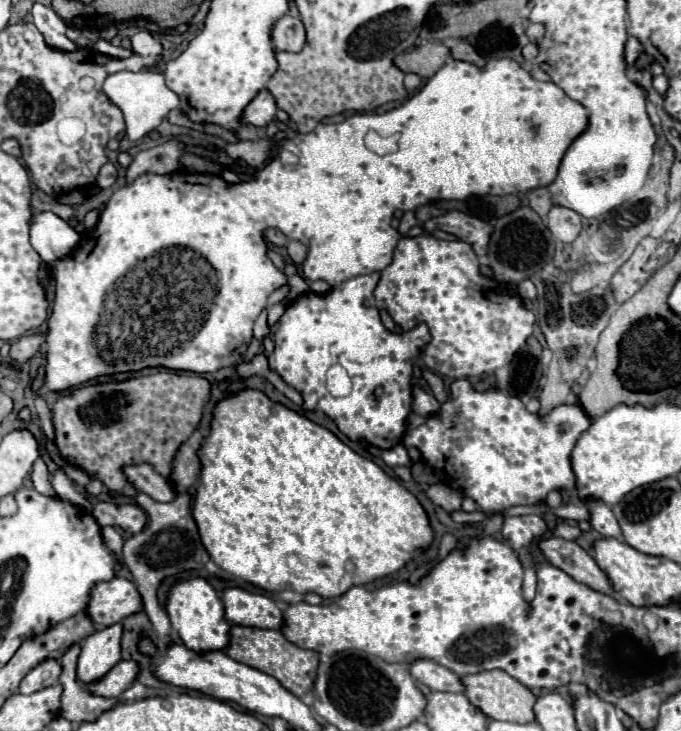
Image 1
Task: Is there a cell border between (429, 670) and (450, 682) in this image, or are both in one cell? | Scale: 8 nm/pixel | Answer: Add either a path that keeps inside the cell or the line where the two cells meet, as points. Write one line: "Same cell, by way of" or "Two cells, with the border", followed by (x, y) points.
Same cell, by way of (440, 680), (449, 678)

